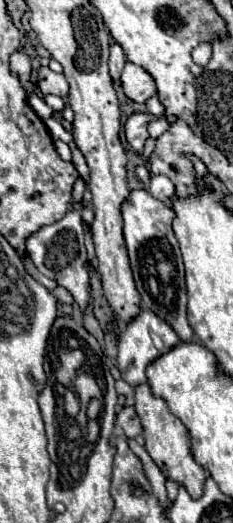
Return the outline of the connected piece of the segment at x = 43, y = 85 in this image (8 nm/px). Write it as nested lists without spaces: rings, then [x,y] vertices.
[[[41,67],[39,69],[39,77],[37,77],[37,89],[43,95],[57,95],[61,99],[65,99],[69,95],[69,83],[65,79],[65,75],[53,73],[49,67]]]

